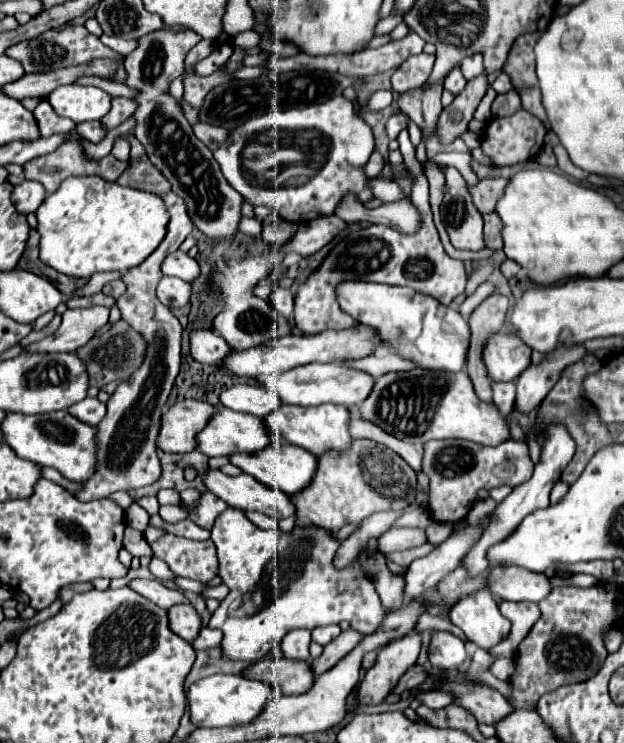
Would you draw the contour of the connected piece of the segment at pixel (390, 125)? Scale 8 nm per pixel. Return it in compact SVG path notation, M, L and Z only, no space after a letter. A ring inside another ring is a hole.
M403 114L391 116L389 122L387 122L387 136L389 136L389 140L395 140L397 134L399 134L403 128L407 128L407 116L403 116Z

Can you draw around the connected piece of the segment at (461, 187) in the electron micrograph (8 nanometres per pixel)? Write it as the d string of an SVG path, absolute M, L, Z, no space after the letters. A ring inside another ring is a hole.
M447 166L447 192L441 204L441 220L451 238L451 244L459 250L479 252L483 244L483 218L475 208L467 184L457 168Z

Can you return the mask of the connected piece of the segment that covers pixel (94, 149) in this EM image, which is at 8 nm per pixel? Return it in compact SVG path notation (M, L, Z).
M119 126L117 128L113 128L99 144L85 144L85 140L83 142L79 142L81 146L83 146L83 150L85 150L85 154L89 156L89 158L103 158L103 156L107 156L109 152L111 152L111 148L113 148L113 142L115 142L115 136L119 136L121 134L121 130L119 130Z

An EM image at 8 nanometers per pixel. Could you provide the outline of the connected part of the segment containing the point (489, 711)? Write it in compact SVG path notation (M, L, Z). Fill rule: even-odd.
M447 682L445 690L453 692L457 696L455 704L471 710L479 724L497 724L501 718L507 718L507 714L515 710L513 706L507 708L507 700L497 690L485 686L465 686L457 682Z

